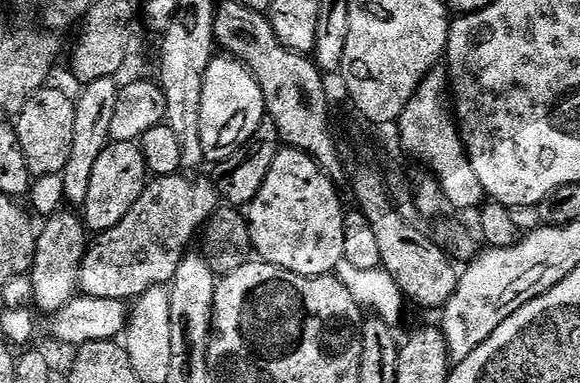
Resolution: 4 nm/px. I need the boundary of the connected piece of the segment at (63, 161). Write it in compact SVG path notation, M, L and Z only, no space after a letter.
M47 85L29 97L23 111L16 118L18 144L24 149L24 161L28 161L31 176L61 175L72 157L72 133L76 130L75 100L69 99L53 85Z

